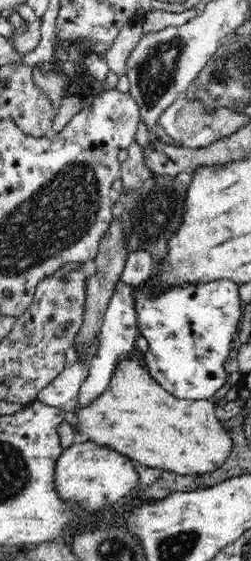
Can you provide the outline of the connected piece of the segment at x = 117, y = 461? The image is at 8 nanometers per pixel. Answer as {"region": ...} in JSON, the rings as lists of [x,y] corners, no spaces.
{"region":[[[83,440],[70,445],[62,451],[54,477],[54,486],[58,498],[62,501],[76,502],[82,512],[95,512],[100,508],[114,505],[124,496],[133,496],[133,489],[138,485],[139,474],[128,456],[108,446],[100,446],[92,441]]]}

